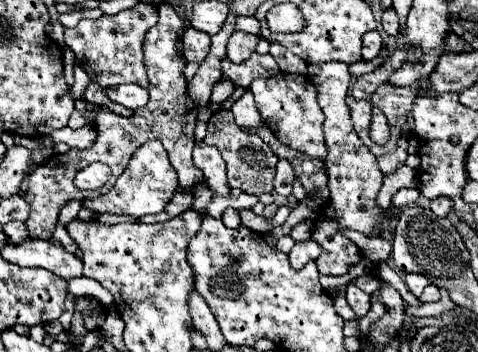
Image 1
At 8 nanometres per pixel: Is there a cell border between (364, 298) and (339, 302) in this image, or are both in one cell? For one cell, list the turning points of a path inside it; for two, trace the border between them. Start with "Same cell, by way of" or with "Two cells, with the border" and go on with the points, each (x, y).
Two cells, with the border (345, 292), (348, 305), (350, 305), (350, 307), (354, 310), (354, 313), (356, 313), (356, 315), (359, 318)

